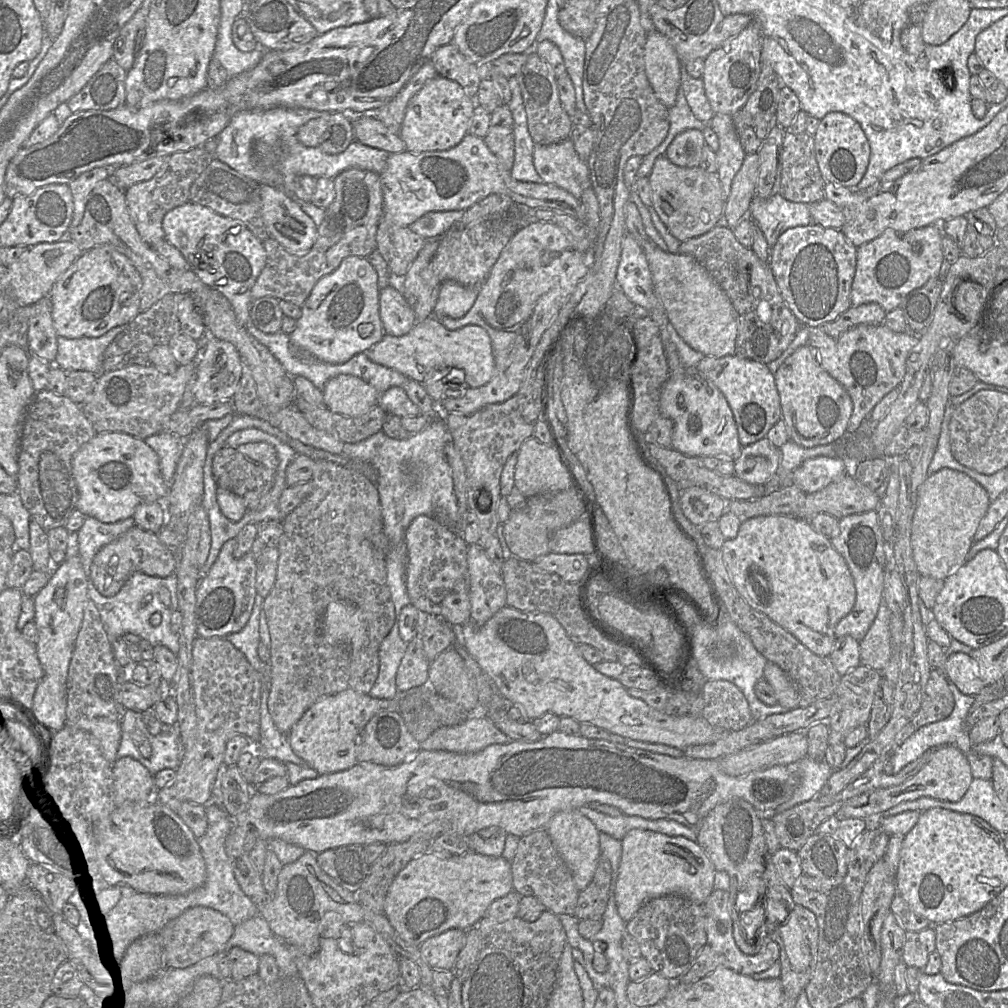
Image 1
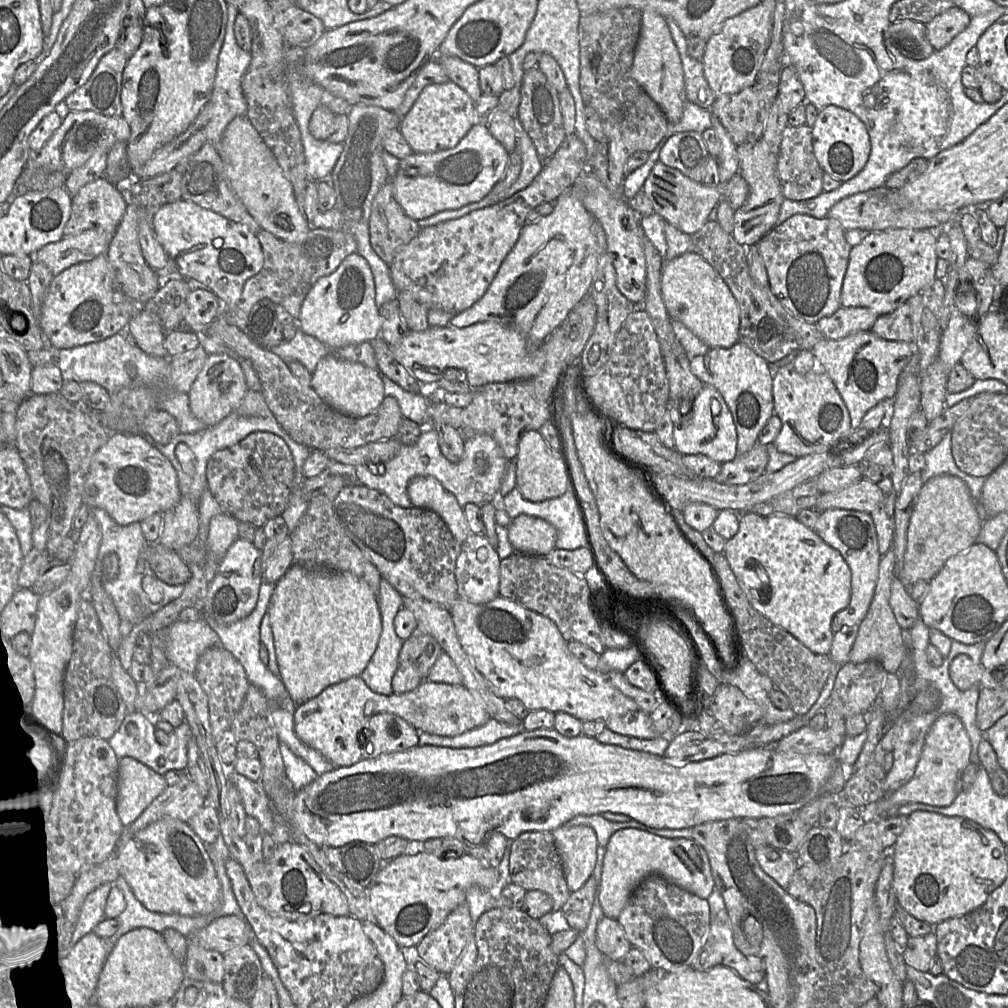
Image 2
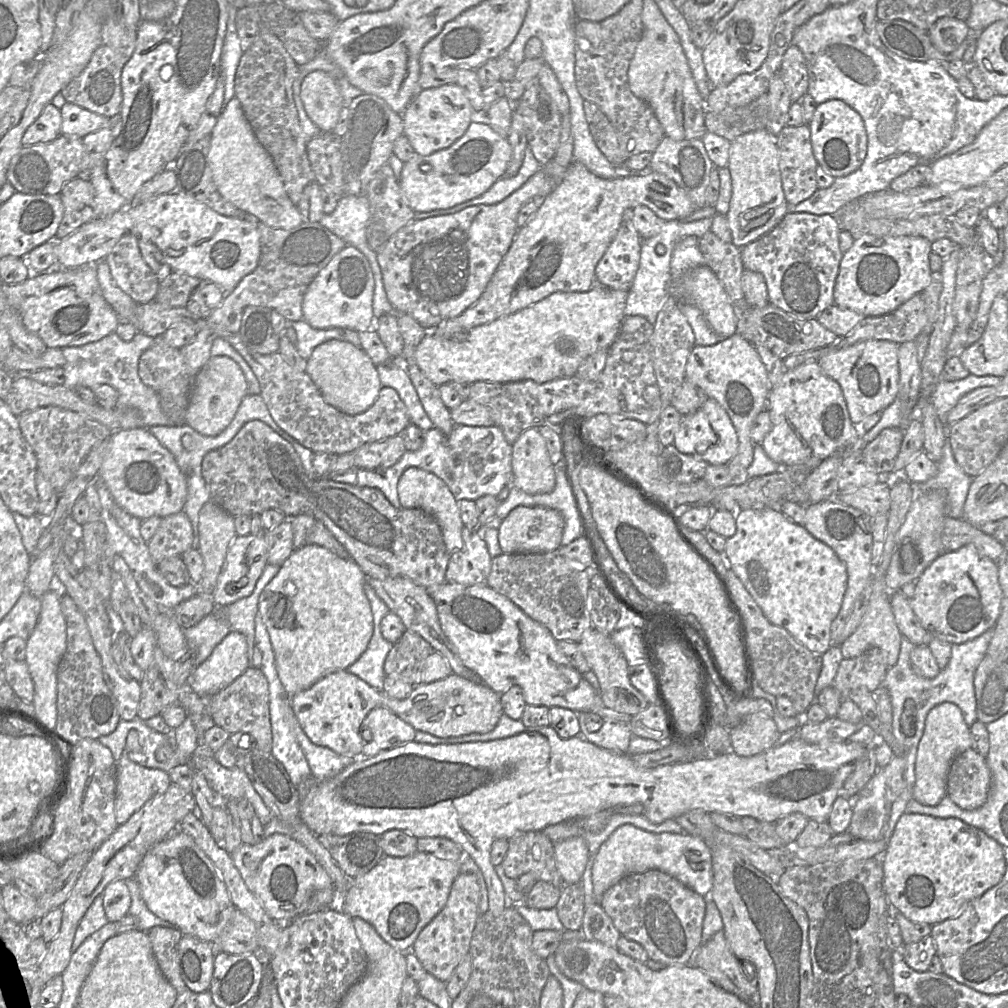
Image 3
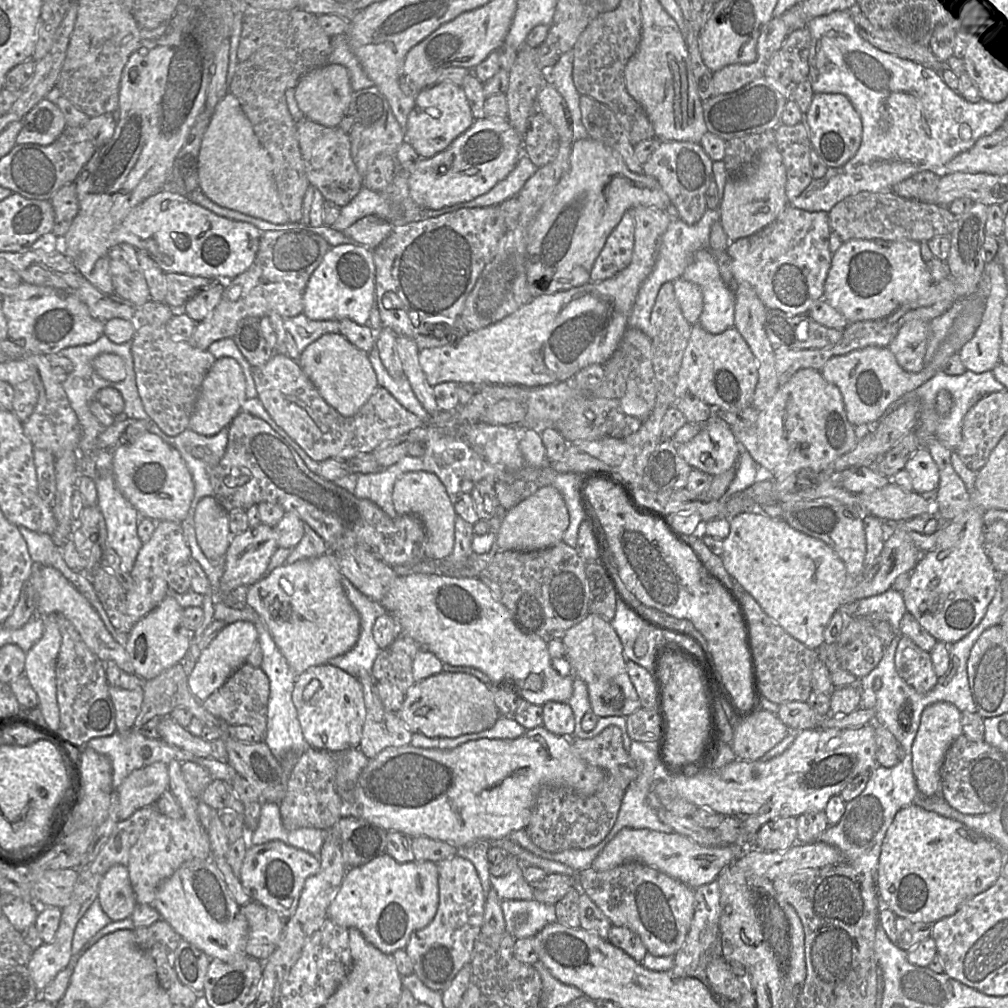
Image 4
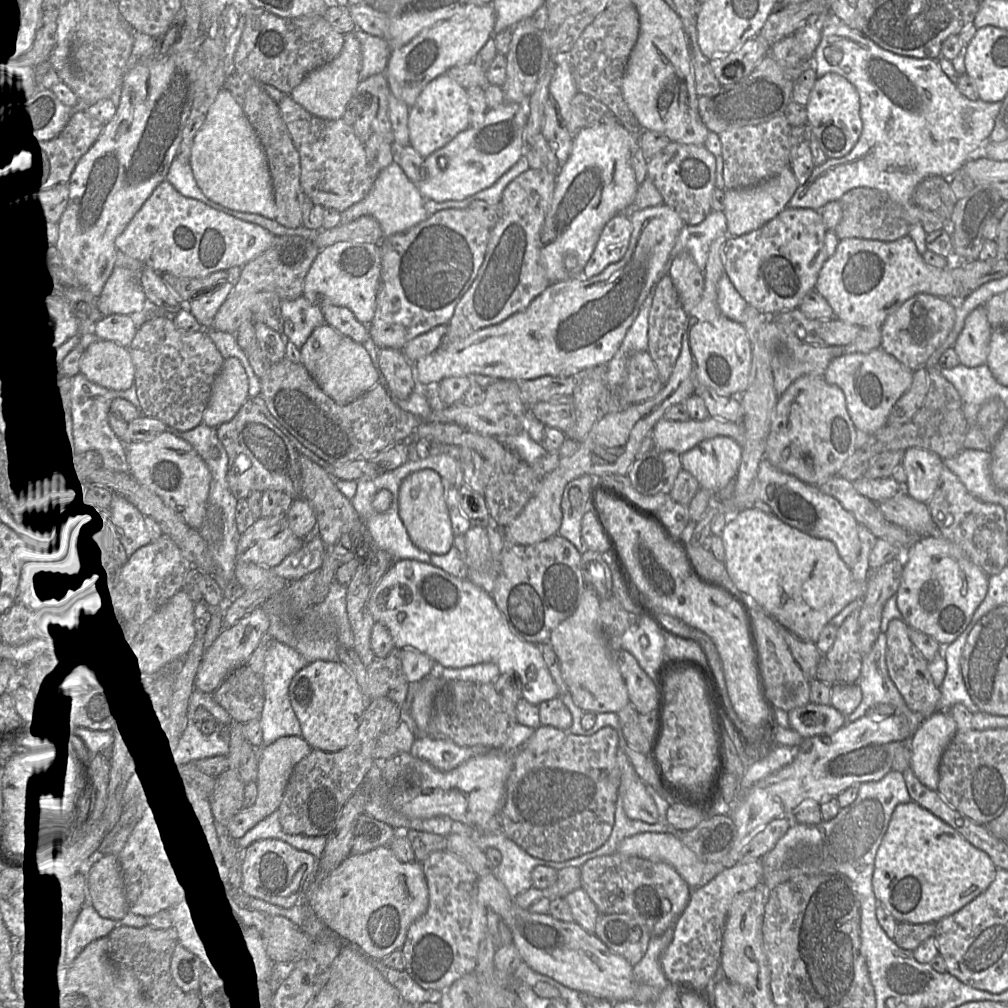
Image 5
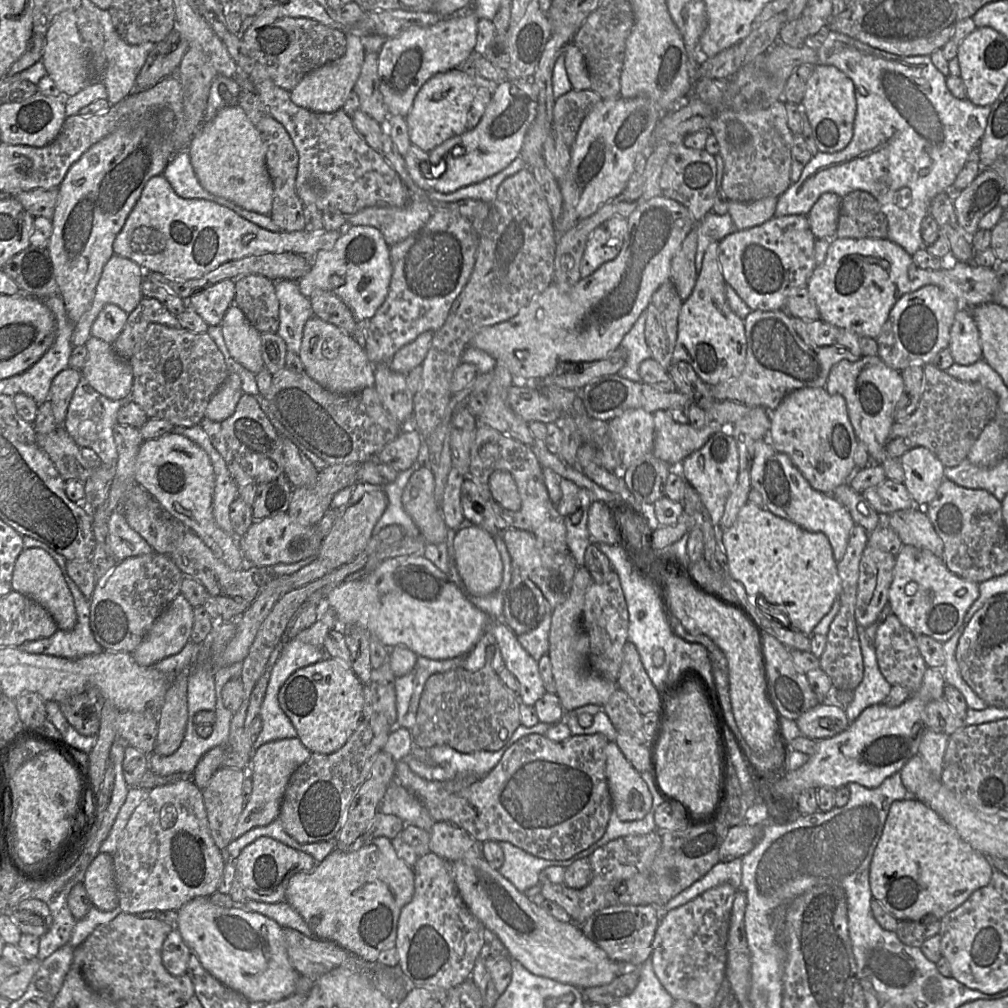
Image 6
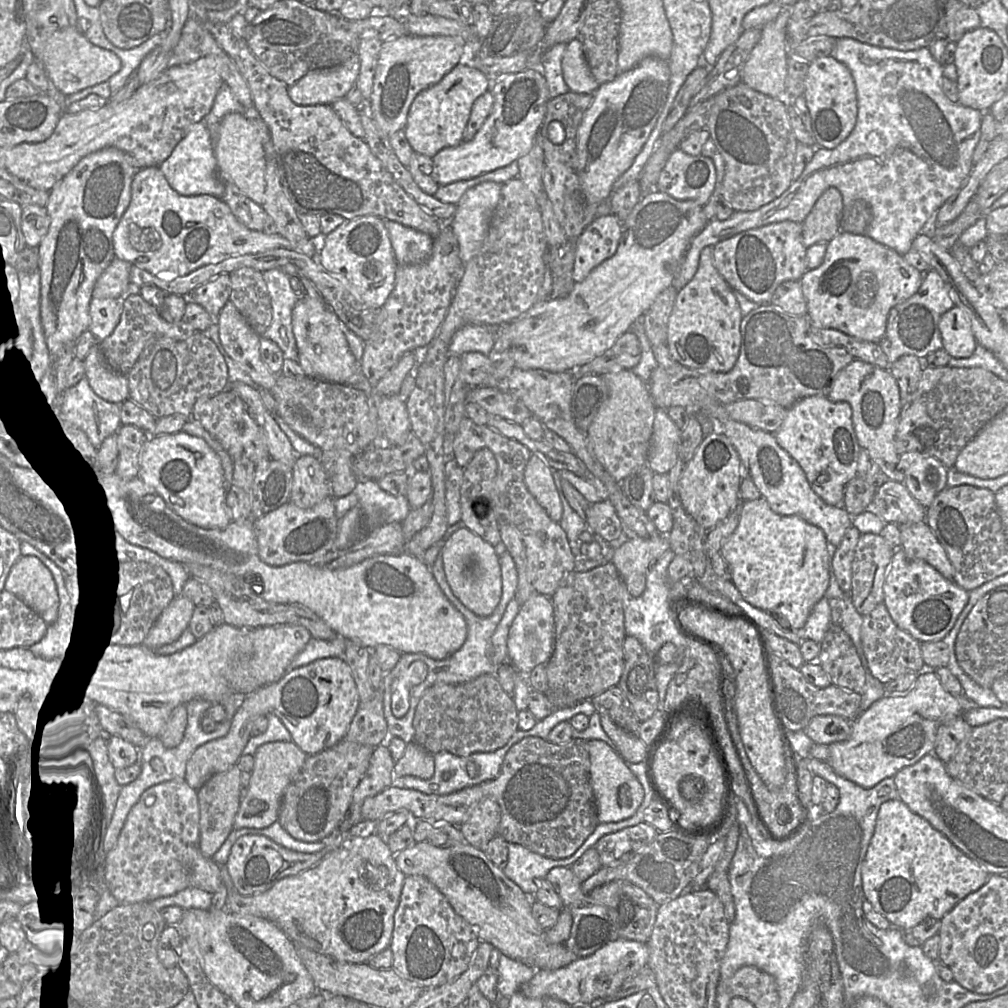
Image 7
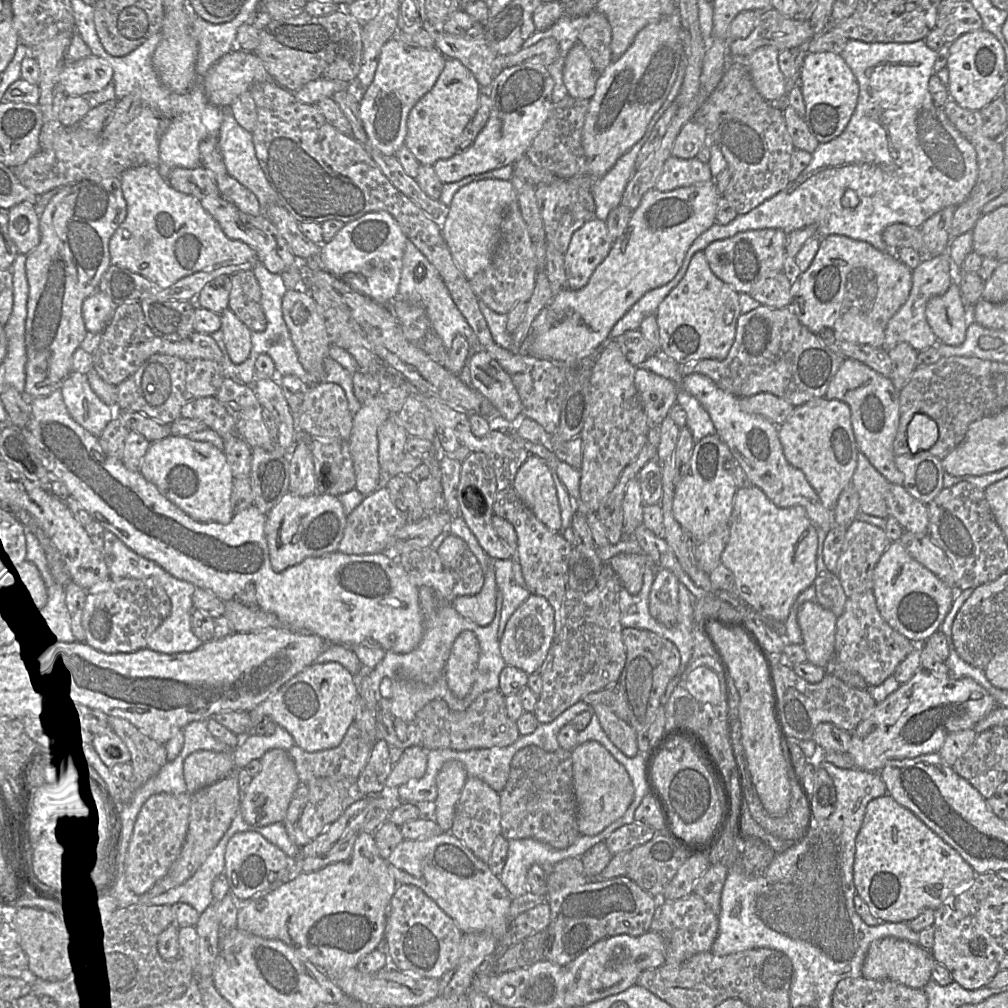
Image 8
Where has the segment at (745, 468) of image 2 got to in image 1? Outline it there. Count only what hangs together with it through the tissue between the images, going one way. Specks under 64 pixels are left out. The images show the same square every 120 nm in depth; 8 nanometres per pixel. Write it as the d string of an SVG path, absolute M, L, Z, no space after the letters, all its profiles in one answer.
M766 437L748 446L742 447L739 458L734 462L734 476L753 485L765 486L780 472L780 451Z

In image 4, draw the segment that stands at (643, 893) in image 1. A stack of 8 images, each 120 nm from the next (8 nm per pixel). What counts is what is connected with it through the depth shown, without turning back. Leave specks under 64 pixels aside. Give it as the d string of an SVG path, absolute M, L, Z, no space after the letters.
M623 828L597 855L591 867L596 871L607 871L628 861L638 861L696 889L714 881L722 870L748 849L745 846L704 847L676 832Z

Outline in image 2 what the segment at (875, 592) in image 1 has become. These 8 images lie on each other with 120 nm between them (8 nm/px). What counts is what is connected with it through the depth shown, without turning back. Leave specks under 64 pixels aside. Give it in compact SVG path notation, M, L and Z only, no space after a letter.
M826 510L819 512L815 532L827 545L841 554L851 572L849 605L834 615L831 630L834 634L845 626L859 626L873 599L882 557L878 551L876 530L871 516L866 512L853 510Z

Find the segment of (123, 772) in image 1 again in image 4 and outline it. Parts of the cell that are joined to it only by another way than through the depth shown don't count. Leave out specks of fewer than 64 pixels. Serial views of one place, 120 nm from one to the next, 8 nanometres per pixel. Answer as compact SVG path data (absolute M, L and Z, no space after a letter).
M155 762L134 770L114 790L117 790L120 801L119 819L120 821L126 820L137 810L147 805L155 805L163 792L169 790L168 767L163 762Z

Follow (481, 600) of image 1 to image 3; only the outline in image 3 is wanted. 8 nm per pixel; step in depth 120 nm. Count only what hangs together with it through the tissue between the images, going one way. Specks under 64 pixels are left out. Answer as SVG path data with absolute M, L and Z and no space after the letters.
M462 529L463 545L450 554L446 580L465 586L485 584L491 571L492 557L478 530Z

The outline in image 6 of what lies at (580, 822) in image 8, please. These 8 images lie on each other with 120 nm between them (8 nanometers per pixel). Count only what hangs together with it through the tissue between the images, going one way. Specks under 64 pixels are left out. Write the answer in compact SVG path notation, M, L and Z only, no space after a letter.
M615 742L606 745L605 755L605 776L612 809L621 821L641 820L650 811L653 802L647 784Z

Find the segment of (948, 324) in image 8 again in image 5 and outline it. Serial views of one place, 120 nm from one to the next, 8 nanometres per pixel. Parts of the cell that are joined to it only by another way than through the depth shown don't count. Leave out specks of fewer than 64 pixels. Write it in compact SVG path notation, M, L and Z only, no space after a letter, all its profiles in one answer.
M978 306L967 316L953 346L962 365L973 368L986 363L992 331L984 306Z

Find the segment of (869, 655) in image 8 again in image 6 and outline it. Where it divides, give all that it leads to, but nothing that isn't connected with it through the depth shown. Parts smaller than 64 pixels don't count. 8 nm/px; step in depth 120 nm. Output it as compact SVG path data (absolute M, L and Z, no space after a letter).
M893 613L878 625L875 650L879 669L891 685L903 686L911 694L920 688L927 665L918 649L915 635Z

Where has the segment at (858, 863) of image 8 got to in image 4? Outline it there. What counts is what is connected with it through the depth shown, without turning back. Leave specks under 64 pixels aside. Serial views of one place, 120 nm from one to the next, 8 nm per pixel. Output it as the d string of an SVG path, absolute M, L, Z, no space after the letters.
M913 803L900 809L884 837L876 874L878 895L896 917L911 922L935 923L953 915L968 899L990 888L1007 860L1005 852L990 839L966 825L928 811Z

